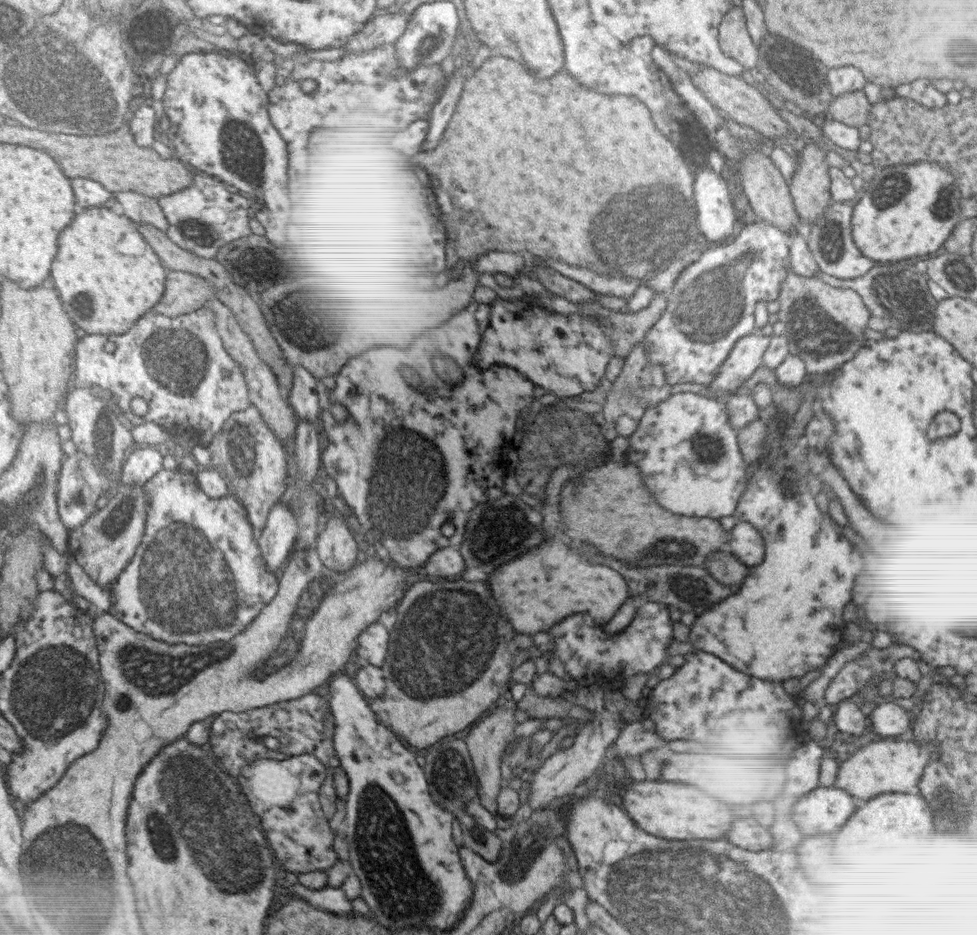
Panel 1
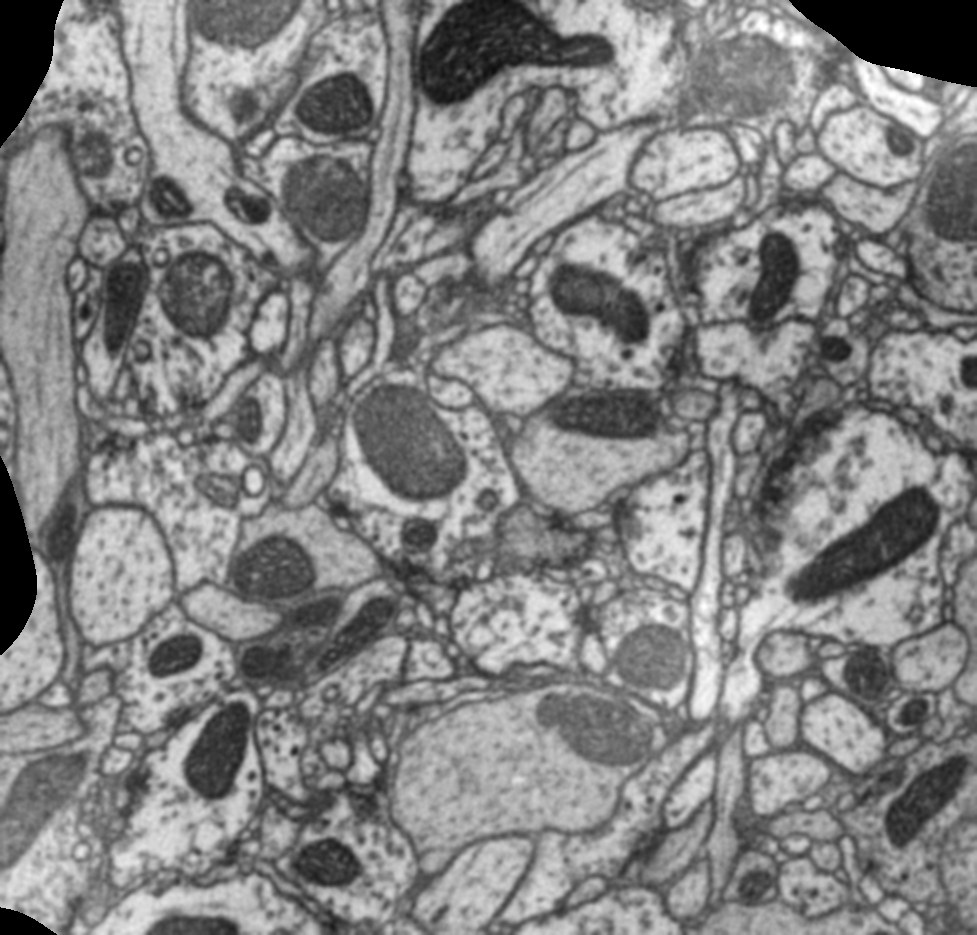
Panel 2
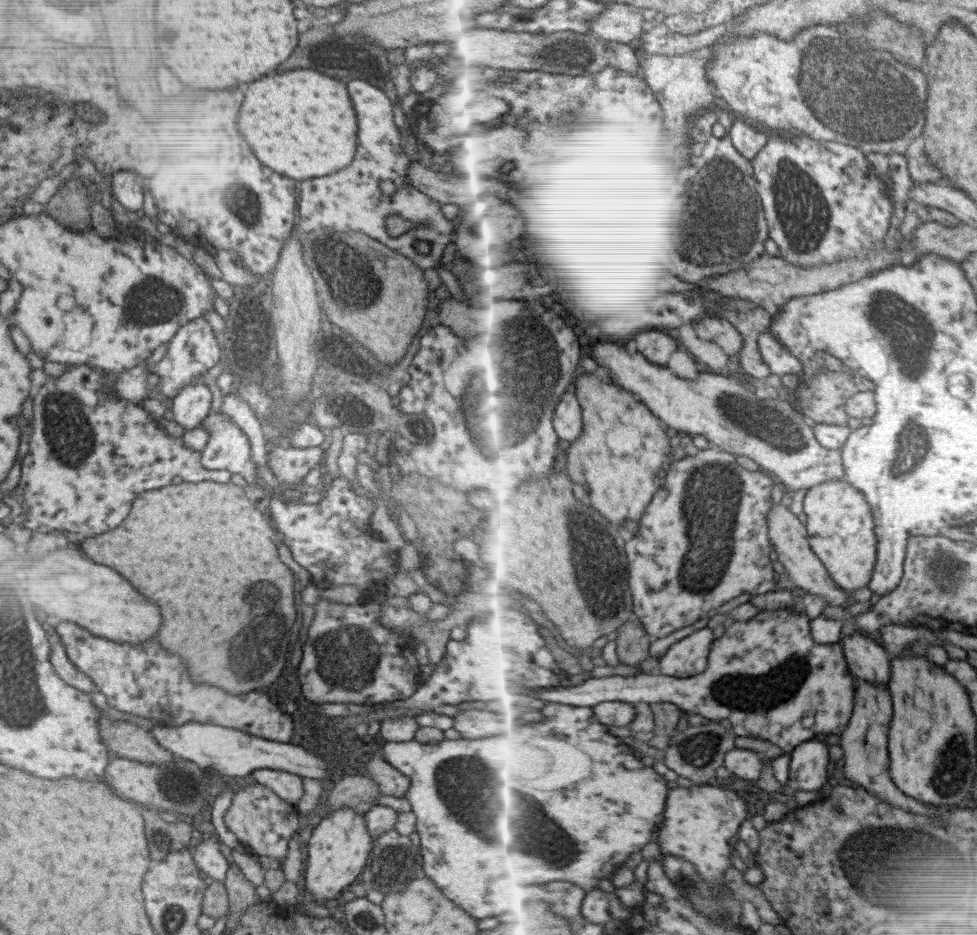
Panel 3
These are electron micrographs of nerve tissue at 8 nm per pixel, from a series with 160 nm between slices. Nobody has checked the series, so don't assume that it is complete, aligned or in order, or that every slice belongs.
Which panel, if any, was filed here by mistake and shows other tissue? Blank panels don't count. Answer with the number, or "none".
none

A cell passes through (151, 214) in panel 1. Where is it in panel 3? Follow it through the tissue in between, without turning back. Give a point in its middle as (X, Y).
(12, 116)

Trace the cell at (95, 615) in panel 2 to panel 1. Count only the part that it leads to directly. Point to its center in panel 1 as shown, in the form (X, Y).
(108, 274)

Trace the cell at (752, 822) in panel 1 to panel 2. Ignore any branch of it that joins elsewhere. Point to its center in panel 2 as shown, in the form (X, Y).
(750, 145)

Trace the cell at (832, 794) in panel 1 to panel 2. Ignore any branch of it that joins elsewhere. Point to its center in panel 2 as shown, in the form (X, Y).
(808, 172)

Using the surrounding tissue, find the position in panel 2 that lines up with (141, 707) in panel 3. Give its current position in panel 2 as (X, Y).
(621, 853)

